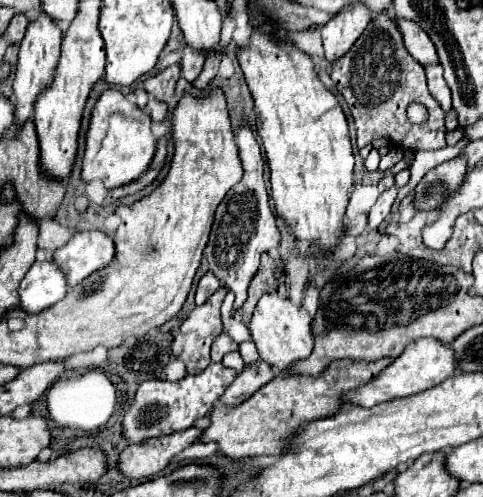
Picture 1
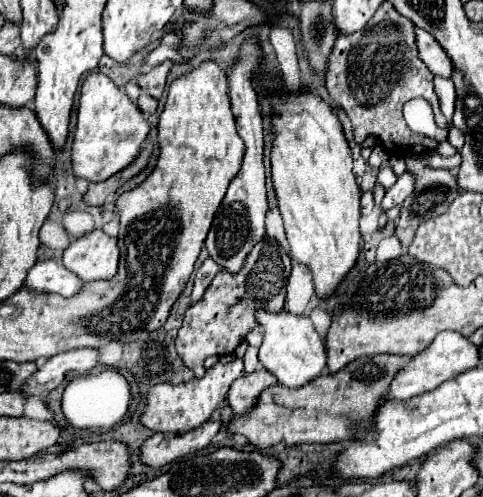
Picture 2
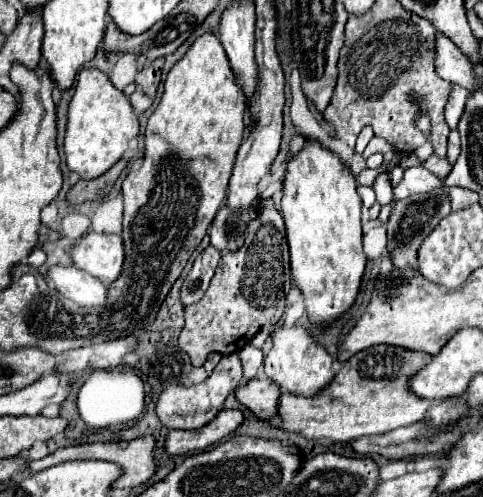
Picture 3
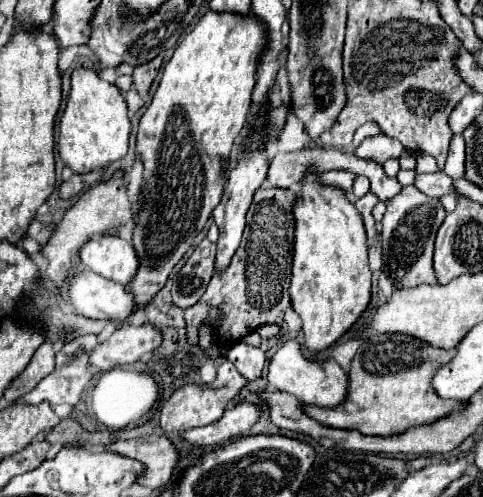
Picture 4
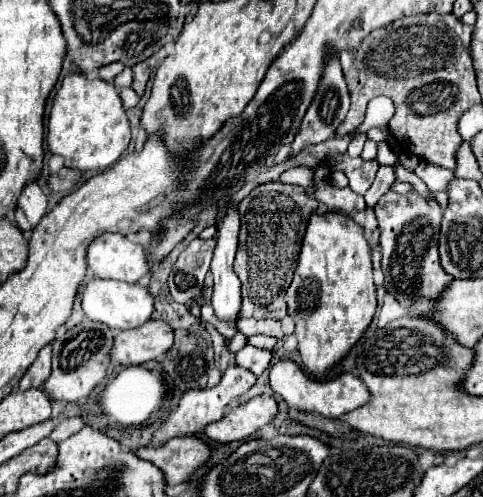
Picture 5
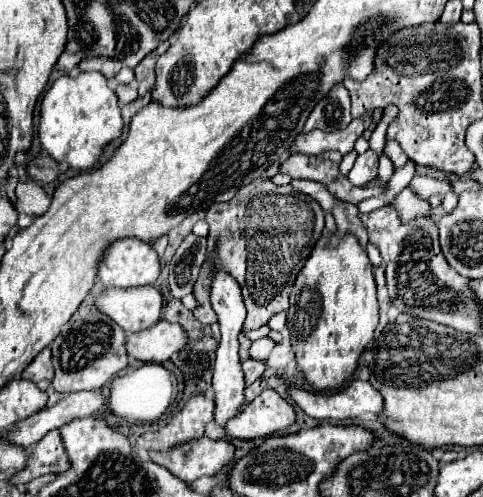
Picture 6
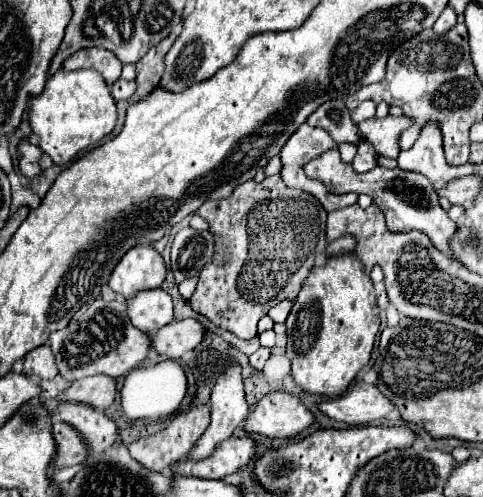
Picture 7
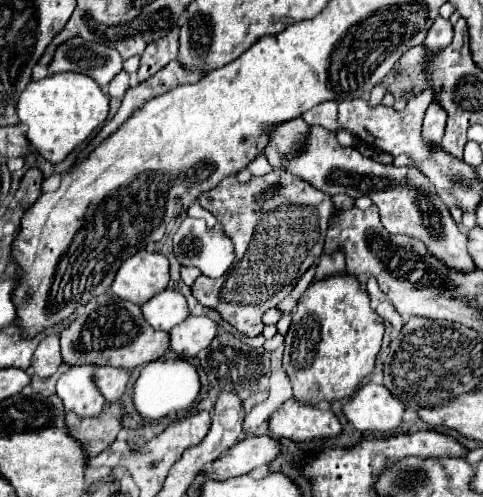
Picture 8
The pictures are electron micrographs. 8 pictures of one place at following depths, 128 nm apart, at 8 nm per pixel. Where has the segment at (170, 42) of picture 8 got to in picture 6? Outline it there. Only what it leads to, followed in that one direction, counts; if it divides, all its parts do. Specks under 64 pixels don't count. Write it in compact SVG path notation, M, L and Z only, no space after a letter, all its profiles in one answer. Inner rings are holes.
M166 40L164 44L160 44L156 50L152 50L152 52L134 68L134 72L136 72L136 82L138 82L138 94L140 94L140 96L144 96L144 94L148 94L148 92L152 90L152 86L154 86L154 82L156 82L156 72L154 72L156 60L168 50L168 46L170 46L170 42Z

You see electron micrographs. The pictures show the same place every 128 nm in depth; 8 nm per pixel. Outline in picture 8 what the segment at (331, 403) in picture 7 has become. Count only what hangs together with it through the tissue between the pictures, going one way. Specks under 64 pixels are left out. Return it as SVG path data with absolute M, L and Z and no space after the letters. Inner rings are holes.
M372 382L362 386L344 406L344 414L356 430L366 434L378 432L384 436L398 432L404 410L404 404L400 404L400 400L396 400L388 388Z

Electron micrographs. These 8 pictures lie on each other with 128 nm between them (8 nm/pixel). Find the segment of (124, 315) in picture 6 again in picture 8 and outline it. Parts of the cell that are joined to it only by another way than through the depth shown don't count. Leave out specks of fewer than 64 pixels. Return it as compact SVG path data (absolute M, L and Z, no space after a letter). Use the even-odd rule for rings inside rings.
M166 288L164 292L154 296L152 300L148 300L148 304L140 308L142 308L144 318L156 330L166 330L166 332L170 332L176 324L184 322L190 316L186 298L178 290L172 290L172 288Z

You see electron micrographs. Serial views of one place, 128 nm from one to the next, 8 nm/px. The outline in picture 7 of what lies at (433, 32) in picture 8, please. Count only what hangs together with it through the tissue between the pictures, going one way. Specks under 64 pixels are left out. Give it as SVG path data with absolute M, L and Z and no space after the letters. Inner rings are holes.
M446 6L444 12L440 14L440 18L436 20L434 30L436 30L436 32L448 32L448 30L454 28L454 26L456 26L456 14L454 14L454 10L452 10L450 6Z

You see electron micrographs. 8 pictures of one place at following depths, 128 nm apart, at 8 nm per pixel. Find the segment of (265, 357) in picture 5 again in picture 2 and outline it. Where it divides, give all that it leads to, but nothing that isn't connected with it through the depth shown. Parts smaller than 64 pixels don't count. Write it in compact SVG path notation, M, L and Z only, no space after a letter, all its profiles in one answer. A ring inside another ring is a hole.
M248 346L244 354L244 366L246 366L246 374L252 374L258 370L258 348Z

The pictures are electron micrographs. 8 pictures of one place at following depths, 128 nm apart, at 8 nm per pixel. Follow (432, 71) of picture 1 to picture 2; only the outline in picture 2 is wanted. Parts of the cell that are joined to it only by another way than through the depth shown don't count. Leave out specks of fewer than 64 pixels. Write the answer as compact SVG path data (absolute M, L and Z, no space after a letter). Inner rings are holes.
M434 78L434 86L436 86L436 94L440 98L440 110L446 116L448 124L452 122L454 116L454 102L456 102L456 88L452 84L452 80L446 78Z

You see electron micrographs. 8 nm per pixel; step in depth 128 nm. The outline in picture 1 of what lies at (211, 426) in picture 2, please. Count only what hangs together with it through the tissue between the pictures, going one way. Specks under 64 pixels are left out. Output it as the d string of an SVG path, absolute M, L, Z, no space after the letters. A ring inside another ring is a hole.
M188 428L184 432L174 432L172 436L152 438L140 444L130 444L120 454L120 470L126 478L150 478L162 472L170 460L184 448L192 446L204 430Z

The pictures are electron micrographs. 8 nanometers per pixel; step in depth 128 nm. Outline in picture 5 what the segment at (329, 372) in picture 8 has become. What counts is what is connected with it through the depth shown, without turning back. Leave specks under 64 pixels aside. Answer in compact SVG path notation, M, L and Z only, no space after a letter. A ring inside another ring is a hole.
M330 212L326 216L314 214L310 218L310 224L304 236L294 280L286 290L286 300L288 300L288 314L296 322L294 334L298 338L298 352L300 352L302 364L310 374L324 376L328 370L332 370L348 356L348 352L356 346L356 342L370 326L376 312L376 286L372 282L370 248L366 244L362 226L358 226L352 218L344 214L336 214L336 212Z

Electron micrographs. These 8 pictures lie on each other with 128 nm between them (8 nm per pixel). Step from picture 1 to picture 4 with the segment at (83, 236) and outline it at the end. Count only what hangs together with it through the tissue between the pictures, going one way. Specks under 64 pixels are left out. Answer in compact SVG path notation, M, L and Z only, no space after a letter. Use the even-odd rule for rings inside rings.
M104 234L88 240L80 248L80 258L92 272L124 286L132 282L140 264L132 244L116 234Z

